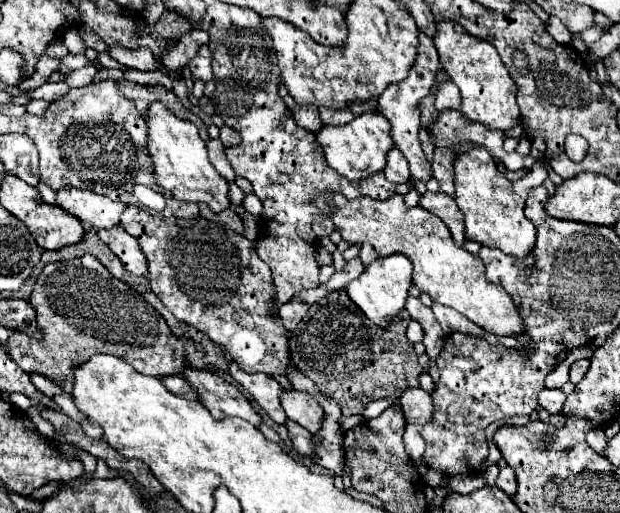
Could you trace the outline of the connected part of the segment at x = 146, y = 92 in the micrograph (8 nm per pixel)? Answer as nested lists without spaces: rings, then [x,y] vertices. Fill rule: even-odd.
[[[121,78],[121,80],[117,80],[117,88],[119,88],[119,92],[121,92],[125,98],[129,98],[129,100],[137,106],[137,110],[139,110],[139,114],[141,114],[143,118],[147,116],[147,108],[149,108],[151,102],[161,102],[161,104],[165,104],[175,116],[193,122],[193,124],[199,128],[201,138],[203,138],[205,142],[209,140],[207,126],[203,124],[203,120],[199,120],[191,110],[187,110],[187,108],[181,104],[181,100],[179,100],[171,90],[165,90],[161,84],[157,84],[157,86],[139,86],[139,84],[135,84],[135,82],[129,82],[129,80],[123,80],[123,78]]]

